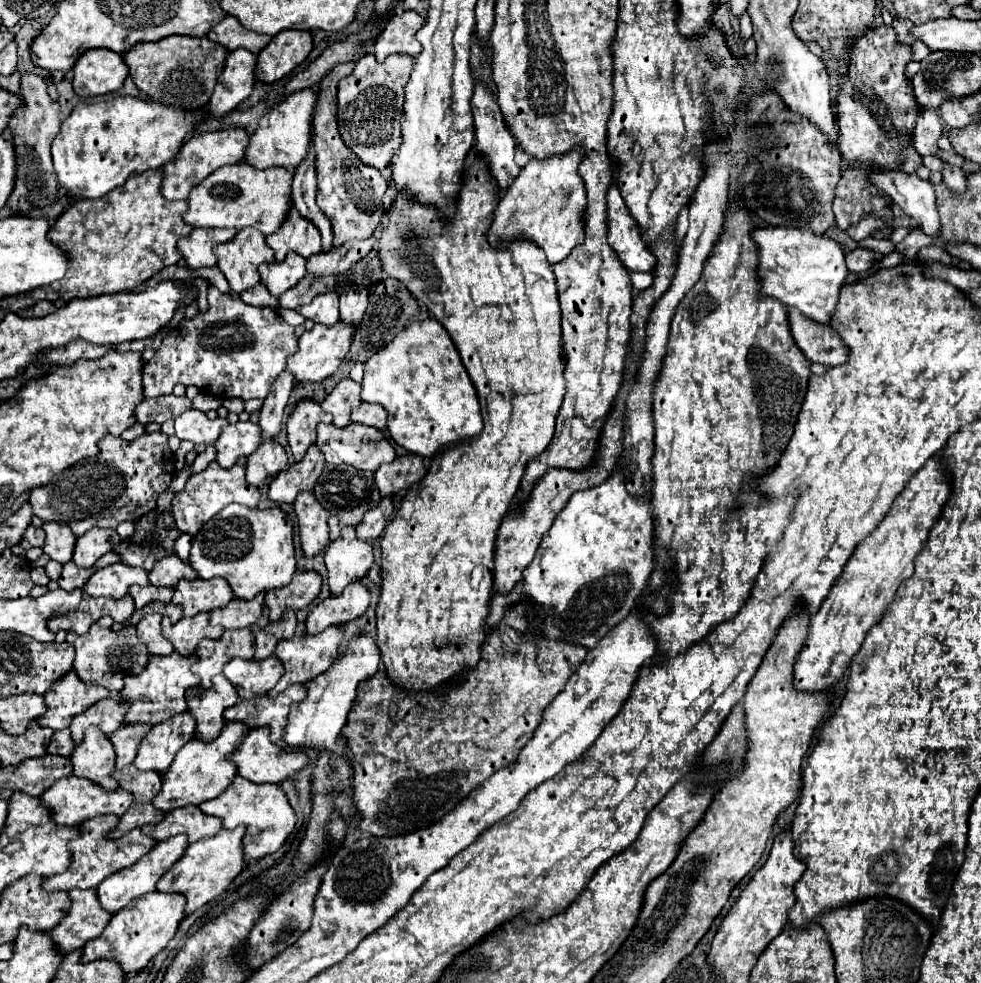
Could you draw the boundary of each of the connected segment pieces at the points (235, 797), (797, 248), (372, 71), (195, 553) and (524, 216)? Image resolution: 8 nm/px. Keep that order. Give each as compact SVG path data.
M240 775L234 777L230 787L222 795L202 803L200 811L206 815L220 817L224 829L234 829L238 825L246 827L246 835L242 837L242 853L246 855L246 863L256 863L258 859L280 851L296 825L296 815L280 785L256 785L250 781L246 783L246 779L240 779Z
M758 227L750 235L758 245L756 275L762 283L760 293L774 297L788 307L800 309L806 317L828 323L838 303L838 293L844 277L848 275L840 243L828 235L814 235L810 229L786 227Z
M368 53L362 59L358 59L358 63L354 65L354 71L338 83L338 115L336 115L336 119L338 119L340 137L342 137L344 145L350 147L350 151L354 151L356 157L364 165L370 165L370 167L374 167L382 173L388 167L394 149L402 141L400 139L400 119L402 119L402 111L404 111L402 109L402 105L404 105L404 85L410 79L412 65L414 65L414 59L410 55L390 55L384 63L378 63L374 59L374 55Z
M238 503L224 507L214 519L202 525L194 537L190 565L200 579L222 577L238 599L254 599L258 593L284 587L296 573L292 523L280 509L250 509Z
M570 151L562 157L542 161L530 159L494 209L494 221L488 231L490 245L500 247L504 241L524 237L534 241L546 253L550 265L564 261L570 251L584 241L582 215L586 207L586 191L576 173L580 159L582 151Z

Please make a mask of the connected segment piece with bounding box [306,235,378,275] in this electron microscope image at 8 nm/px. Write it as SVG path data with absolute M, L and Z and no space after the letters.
M372 235L364 241L350 241L342 247L334 247L332 251L320 251L318 255L312 255L308 259L308 271L314 275L344 273L352 267L352 263L356 263L356 259L366 257L366 253L375 248L377 242L378 237Z

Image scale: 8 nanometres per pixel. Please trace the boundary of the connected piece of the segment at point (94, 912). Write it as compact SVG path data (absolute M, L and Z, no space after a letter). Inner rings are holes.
M74 889L68 891L68 897L72 901L68 915L54 929L48 931L48 937L62 955L82 949L86 941L98 937L112 917L108 911L100 907L94 889L92 891Z

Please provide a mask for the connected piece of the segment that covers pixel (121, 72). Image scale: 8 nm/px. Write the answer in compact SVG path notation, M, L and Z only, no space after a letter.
M90 49L74 65L74 91L80 97L98 97L122 89L128 77L124 57L110 49Z

